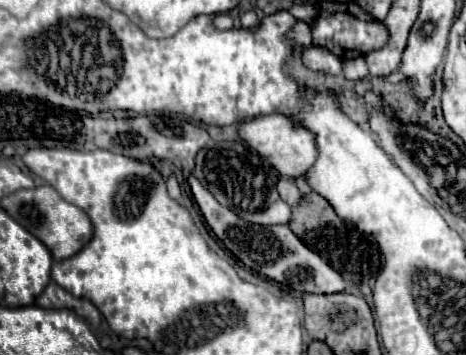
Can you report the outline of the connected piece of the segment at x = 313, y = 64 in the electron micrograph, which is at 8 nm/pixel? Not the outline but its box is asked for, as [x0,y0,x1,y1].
[303,47,341,75]

